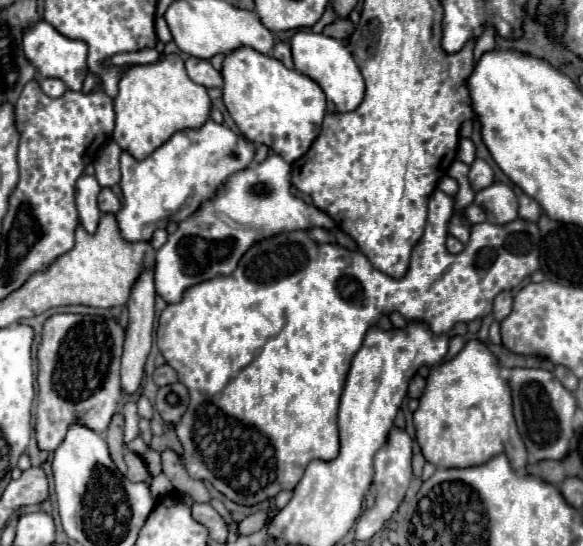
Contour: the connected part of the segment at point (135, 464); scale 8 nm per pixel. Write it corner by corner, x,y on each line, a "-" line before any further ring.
126,452
126,466
128,466
126,478
130,482
148,482
150,480
150,474
148,474
148,470
146,470
146,466
144,466
140,456

